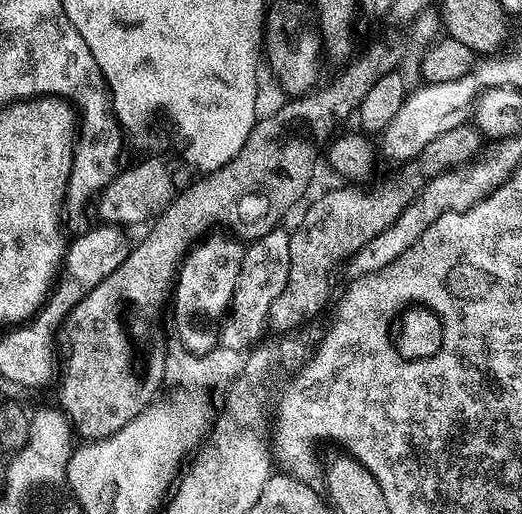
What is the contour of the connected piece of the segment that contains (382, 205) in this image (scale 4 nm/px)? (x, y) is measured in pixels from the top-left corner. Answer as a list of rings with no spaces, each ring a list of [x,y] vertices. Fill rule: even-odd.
[[[468,122],[453,130],[445,130],[441,138],[433,138],[421,154],[406,161],[396,176],[380,182],[376,188],[367,186],[343,186],[323,192],[303,212],[299,229],[289,238],[289,282],[277,302],[271,307],[272,329],[279,334],[291,334],[312,323],[314,316],[327,304],[331,296],[331,275],[335,267],[351,259],[351,255],[365,242],[377,238],[389,226],[401,218],[401,214],[423,192],[433,178],[470,165],[484,151],[485,137],[474,123]]]

